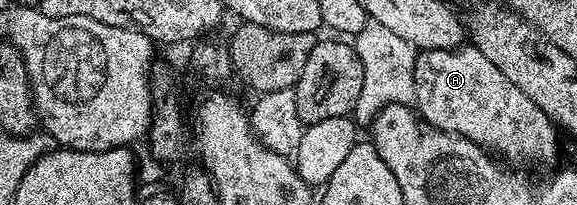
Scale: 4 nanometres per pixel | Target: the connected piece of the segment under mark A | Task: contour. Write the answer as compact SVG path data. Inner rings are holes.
M476 47L420 50L415 59L415 95L413 96L413 101L415 102L416 112L419 114L421 120L426 121L428 125L433 125L437 129L442 129L448 133L458 133L460 137L471 139L474 143L481 145L487 151L492 151L498 158L504 159L506 162L514 161L514 163L509 162L514 166L549 165L557 157L558 126L550 121L549 116L547 116L542 109L535 107L535 103L531 103L531 99L527 99L527 95L523 95L523 91L519 91L519 87L515 87L515 83L511 83L511 79L507 79L507 75L503 75L503 71L499 71L499 67L495 67L495 63L491 63L491 59L487 59L487 55L483 55L483 51L479 51Z

